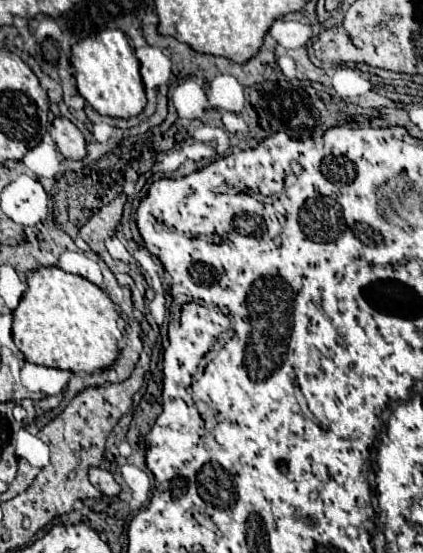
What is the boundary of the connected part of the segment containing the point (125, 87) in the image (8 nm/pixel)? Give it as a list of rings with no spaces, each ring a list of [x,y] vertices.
[[[105,29],[95,37],[87,37],[75,43],[71,63],[75,67],[77,91],[97,113],[129,119],[143,111],[147,97],[145,97],[143,79],[139,73],[139,61],[123,31]]]

